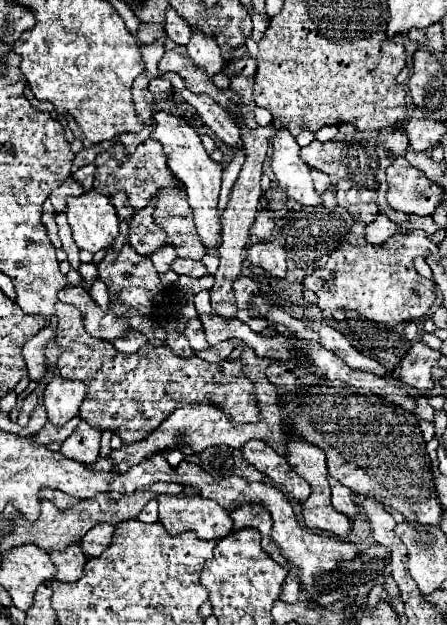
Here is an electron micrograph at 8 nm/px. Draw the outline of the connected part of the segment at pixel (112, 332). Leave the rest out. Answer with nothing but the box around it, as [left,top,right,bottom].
[57,287,131,341]

